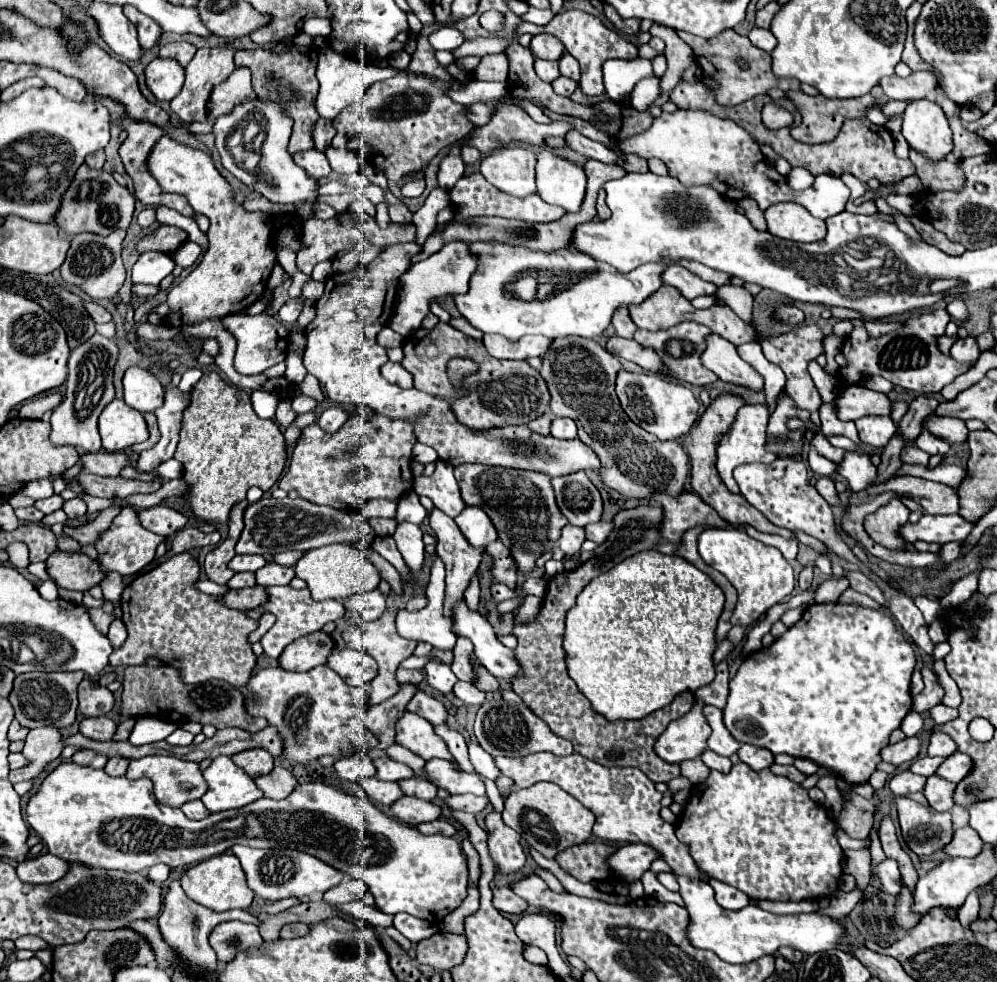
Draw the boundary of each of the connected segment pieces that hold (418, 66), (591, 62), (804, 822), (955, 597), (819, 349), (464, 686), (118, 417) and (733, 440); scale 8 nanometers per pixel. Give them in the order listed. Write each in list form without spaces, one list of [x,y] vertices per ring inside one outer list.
[[[435,20],[435,24],[431,28],[423,28],[421,30],[421,36],[419,36],[419,42],[417,42],[417,50],[415,50],[413,58],[411,58],[409,70],[425,72],[425,74],[431,74],[431,76],[437,76],[437,78],[443,78],[443,80],[451,80],[449,74],[443,70],[443,66],[435,60],[435,50],[427,42],[427,36],[433,30],[437,30],[437,28],[441,28],[441,24],[437,24],[437,20]]]
[[[567,10],[567,12],[559,12],[553,16],[553,20],[547,24],[547,26],[535,26],[535,24],[529,24],[529,22],[523,22],[519,24],[519,34],[541,34],[541,32],[547,32],[547,34],[553,34],[557,36],[567,52],[577,58],[579,66],[581,66],[581,80],[579,80],[579,86],[583,90],[583,94],[589,94],[589,96],[597,96],[597,94],[603,94],[605,88],[603,88],[603,76],[601,76],[601,64],[609,58],[625,58],[625,60],[631,60],[637,56],[637,46],[627,42],[623,36],[615,34],[613,30],[609,30],[607,26],[601,24],[599,18],[583,12],[583,10]]]
[[[743,762],[735,764],[735,766],[729,770],[729,774],[723,774],[723,772],[715,772],[715,770],[713,770],[705,782],[693,786],[691,796],[689,796],[689,800],[687,800],[687,804],[685,804],[685,808],[683,808],[681,816],[679,816],[679,820],[677,820],[677,828],[675,828],[675,836],[677,836],[683,844],[687,844],[689,854],[691,854],[691,858],[695,860],[697,868],[703,870],[709,878],[717,878],[717,880],[721,880],[721,882],[727,882],[727,884],[739,888],[741,892],[745,892],[745,894],[747,894],[749,898],[753,898],[753,900],[767,898],[767,900],[781,900],[781,902],[817,900],[817,898],[831,896],[831,894],[835,894],[835,892],[839,890],[839,882],[841,882],[841,876],[843,876],[843,850],[841,850],[841,846],[839,846],[839,842],[837,842],[837,834],[835,834],[835,832],[837,832],[837,822],[833,820],[833,816],[829,814],[829,810],[827,810],[823,804],[813,802],[813,800],[809,798],[807,790],[805,790],[801,784],[797,784],[797,782],[785,778],[785,776],[777,776],[777,774],[773,774],[771,770],[755,772],[755,770],[751,770],[751,768],[749,768],[747,764],[743,764]]]
[[[977,568],[977,570],[975,570],[973,574],[969,574],[969,576],[961,578],[961,580],[953,586],[953,590],[951,590],[947,596],[941,598],[941,606],[943,606],[943,608],[955,608],[955,606],[959,606],[963,600],[967,600],[967,596],[971,596],[971,592],[977,590],[977,574],[979,574],[979,570],[981,570],[981,568]]]
[[[799,326],[799,328],[791,330],[791,332],[787,332],[787,334],[777,336],[777,338],[763,340],[761,346],[763,346],[765,358],[769,362],[777,364],[785,372],[785,376],[787,376],[785,392],[793,398],[797,408],[809,410],[811,414],[817,412],[823,402],[821,402],[821,396],[819,396],[809,372],[807,372],[807,364],[809,364],[809,360],[813,360],[819,354],[823,354],[823,332],[821,332],[821,328],[817,328],[817,326]]]
[[[457,682],[455,686],[453,686],[453,692],[455,692],[455,696],[463,702],[463,704],[477,704],[477,706],[481,706],[483,702],[485,702],[485,694],[481,692],[481,690],[477,690],[471,682]]]
[[[113,400],[99,416],[99,434],[107,452],[125,450],[147,440],[147,424],[143,414],[127,406],[123,400]]]
[[[745,404],[739,408],[735,422],[731,424],[729,432],[723,434],[715,446],[715,454],[717,454],[717,472],[721,476],[721,480],[725,482],[725,486],[733,492],[739,494],[739,486],[733,478],[733,470],[739,464],[751,464],[751,462],[773,462],[775,456],[771,456],[771,452],[765,452],[765,426],[767,426],[767,418],[769,418],[769,406],[767,404]]]

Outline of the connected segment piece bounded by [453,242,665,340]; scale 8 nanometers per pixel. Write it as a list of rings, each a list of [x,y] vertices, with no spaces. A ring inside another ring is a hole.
[[[475,242],[471,244],[471,252],[479,256],[477,274],[471,278],[469,292],[455,296],[453,300],[459,312],[477,330],[485,334],[501,334],[507,340],[519,340],[525,334],[543,334],[549,338],[577,334],[595,338],[603,334],[619,308],[637,306],[647,296],[651,296],[661,286],[659,274],[665,268],[661,264],[643,264],[627,274],[621,274],[607,264],[599,264],[589,256],[583,256],[581,252],[557,250],[547,254],[495,242]],[[531,268],[543,268],[543,272],[559,272],[565,278],[563,288],[551,292],[547,300],[521,300],[513,290],[509,290],[509,284]]]

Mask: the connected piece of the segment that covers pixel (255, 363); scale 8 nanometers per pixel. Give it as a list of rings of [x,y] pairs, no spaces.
[[[231,314],[223,318],[223,328],[237,340],[235,370],[239,374],[261,374],[263,370],[279,364],[287,356],[287,326],[269,314]]]

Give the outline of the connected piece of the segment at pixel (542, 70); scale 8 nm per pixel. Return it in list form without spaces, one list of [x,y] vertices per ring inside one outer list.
[[[535,58],[535,72],[543,82],[553,82],[555,78],[561,76],[559,68],[557,68],[557,62],[541,60],[541,58]]]

